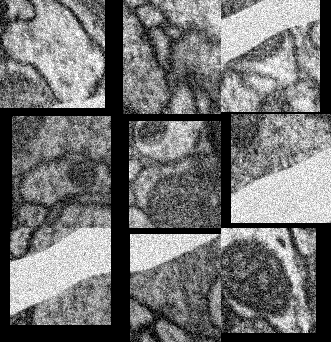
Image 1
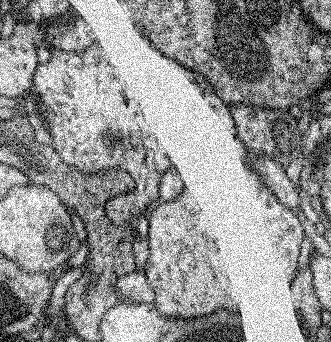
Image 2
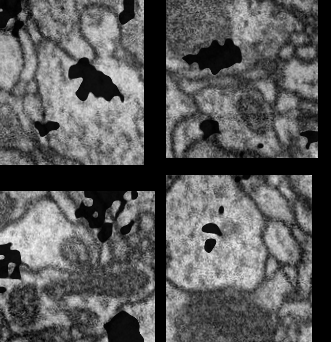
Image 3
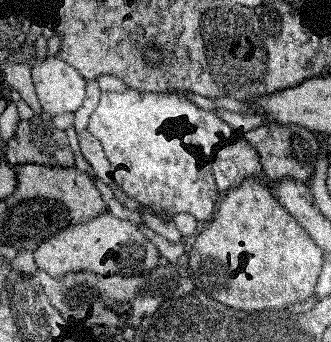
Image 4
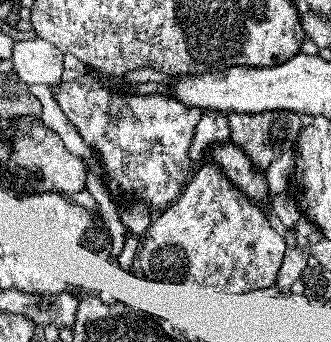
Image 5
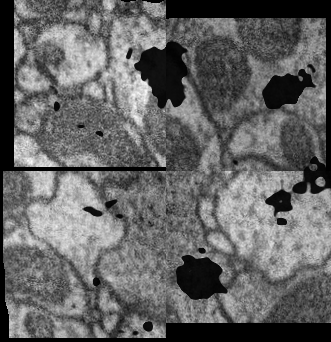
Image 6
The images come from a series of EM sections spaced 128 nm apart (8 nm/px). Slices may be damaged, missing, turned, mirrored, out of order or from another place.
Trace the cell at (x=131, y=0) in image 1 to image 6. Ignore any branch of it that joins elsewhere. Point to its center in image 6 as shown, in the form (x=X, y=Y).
(x=206, y=207)

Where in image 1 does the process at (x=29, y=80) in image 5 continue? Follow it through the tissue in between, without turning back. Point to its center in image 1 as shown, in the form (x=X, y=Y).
(x=171, y=130)

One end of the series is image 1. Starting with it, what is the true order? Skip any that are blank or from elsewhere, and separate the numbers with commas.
1, 6, 2, 3, 4, 5

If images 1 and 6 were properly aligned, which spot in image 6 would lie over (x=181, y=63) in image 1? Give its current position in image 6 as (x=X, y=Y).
(x=257, y=292)

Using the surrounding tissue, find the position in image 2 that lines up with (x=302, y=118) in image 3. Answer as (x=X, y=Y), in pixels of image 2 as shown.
(x=330, y=151)

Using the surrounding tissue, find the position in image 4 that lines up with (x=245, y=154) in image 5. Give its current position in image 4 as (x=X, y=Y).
(x=275, y=173)

